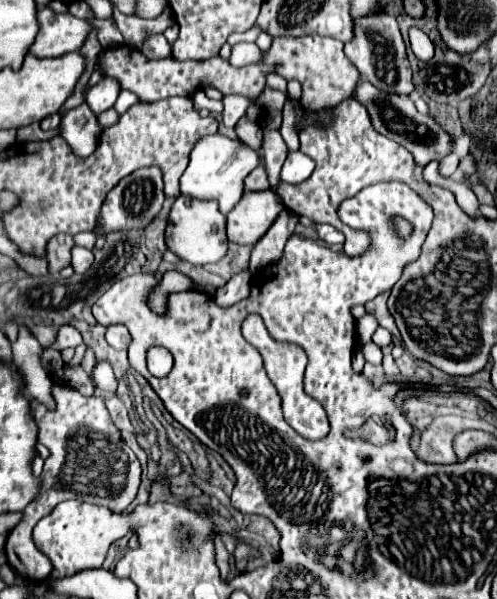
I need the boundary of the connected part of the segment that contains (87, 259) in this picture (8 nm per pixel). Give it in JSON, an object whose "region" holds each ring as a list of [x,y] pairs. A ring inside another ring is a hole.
{"region":[[[73,246],[71,256],[73,256],[71,266],[73,266],[73,270],[75,270],[77,274],[87,272],[87,270],[89,270],[89,266],[93,264],[93,252],[91,252],[91,250],[87,250],[87,248],[83,248],[83,246]]]}

